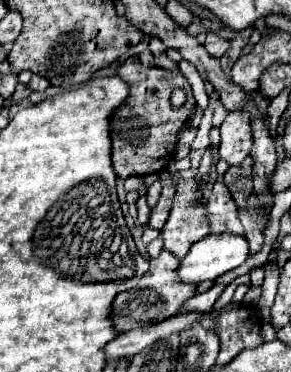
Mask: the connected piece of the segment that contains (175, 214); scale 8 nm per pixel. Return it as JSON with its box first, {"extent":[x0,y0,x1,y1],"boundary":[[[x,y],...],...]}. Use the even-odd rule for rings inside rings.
{"extent":[161,179,209,257],"boundary":[[[179,179],[175,185],[177,193],[165,227],[161,229],[163,249],[171,251],[175,257],[185,257],[189,247],[209,235],[207,211],[201,205],[195,205],[195,179]]]}

